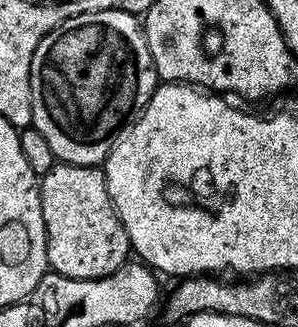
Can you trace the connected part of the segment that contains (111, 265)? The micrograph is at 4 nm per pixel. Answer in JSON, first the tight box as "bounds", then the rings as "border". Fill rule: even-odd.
{"bounds":[40,162,130,280],"border":[[[57,162],[40,180],[42,218],[48,235],[48,266],[66,278],[93,280],[118,270],[129,259],[130,245],[122,222],[116,217],[106,178],[99,167]]]}

